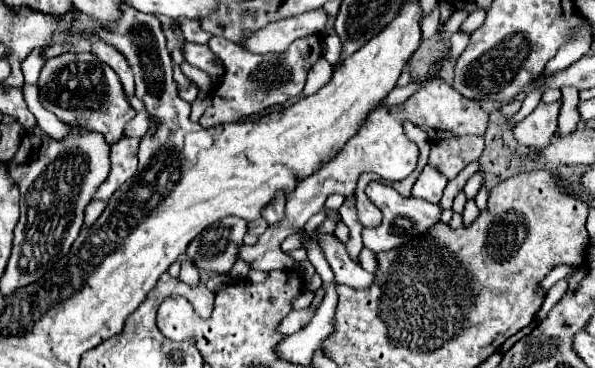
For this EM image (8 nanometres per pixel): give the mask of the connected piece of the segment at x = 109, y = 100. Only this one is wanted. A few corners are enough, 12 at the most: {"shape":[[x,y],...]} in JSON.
{"shape":[[91,52],[45,60],[41,104],[59,120],[123,138],[135,110]]}

